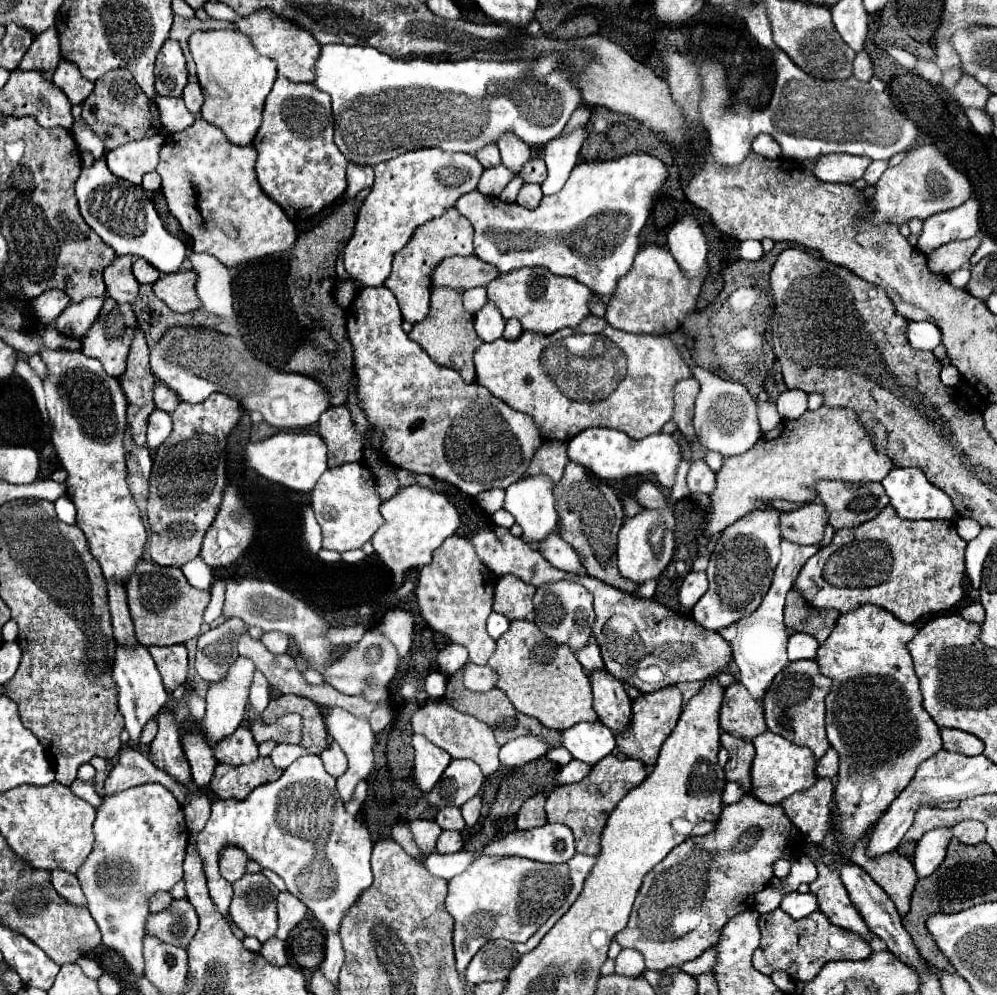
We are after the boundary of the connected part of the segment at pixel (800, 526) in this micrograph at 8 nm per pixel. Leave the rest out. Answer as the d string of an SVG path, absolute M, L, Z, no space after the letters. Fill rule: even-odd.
M807 503L781 515L781 535L797 545L819 545L829 523L825 505Z

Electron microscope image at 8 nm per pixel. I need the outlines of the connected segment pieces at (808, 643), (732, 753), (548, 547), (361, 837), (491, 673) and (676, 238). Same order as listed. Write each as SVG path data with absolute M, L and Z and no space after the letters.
M801 631L791 633L791 637L789 637L789 645L787 645L789 661L815 659L817 647L819 647L819 641L813 639L813 635L809 635L809 633L801 633Z
M729 733L721 735L721 745L729 753L729 761L725 765L725 779L739 783L747 793L751 791L751 759L755 755L755 747L751 741L743 741L739 737L733 737Z
M557 533L545 537L545 541L539 543L539 553L557 569L567 573L583 573L583 565L579 561L579 555L565 543Z
M311 753L301 755L277 781L259 785L243 801L215 799L205 829L193 841L205 865L209 895L223 917L229 913L233 889L219 873L219 855L229 845L243 849L261 867L275 871L285 881L287 891L301 899L323 927L333 931L339 929L343 911L373 883L369 867L373 843L367 825L361 817L345 811L335 779Z
M465 665L465 677L463 683L471 691L491 691L497 685L497 671L489 665Z
M691 215L679 217L667 231L667 247L689 277L701 277L707 267L707 243L699 221Z

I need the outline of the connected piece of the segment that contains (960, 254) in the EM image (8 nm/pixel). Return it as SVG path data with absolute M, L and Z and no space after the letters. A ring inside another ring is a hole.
M971 237L969 241L951 241L927 253L927 267L935 275L951 275L969 263L971 255L979 247L981 237Z

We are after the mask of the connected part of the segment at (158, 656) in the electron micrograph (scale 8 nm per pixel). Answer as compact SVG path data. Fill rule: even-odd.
M185 645L149 647L149 653L161 673L167 693L173 693L187 679L187 649Z

